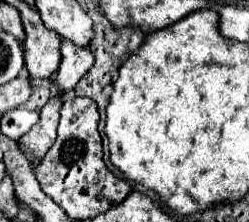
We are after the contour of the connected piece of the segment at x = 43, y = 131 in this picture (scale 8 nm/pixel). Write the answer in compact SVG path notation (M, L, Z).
M50 97L50 101L42 107L40 121L30 129L28 135L24 135L18 141L18 145L26 151L26 155L34 155L36 159L42 159L46 155L46 149L54 143L56 137L60 107L62 107L62 97Z

